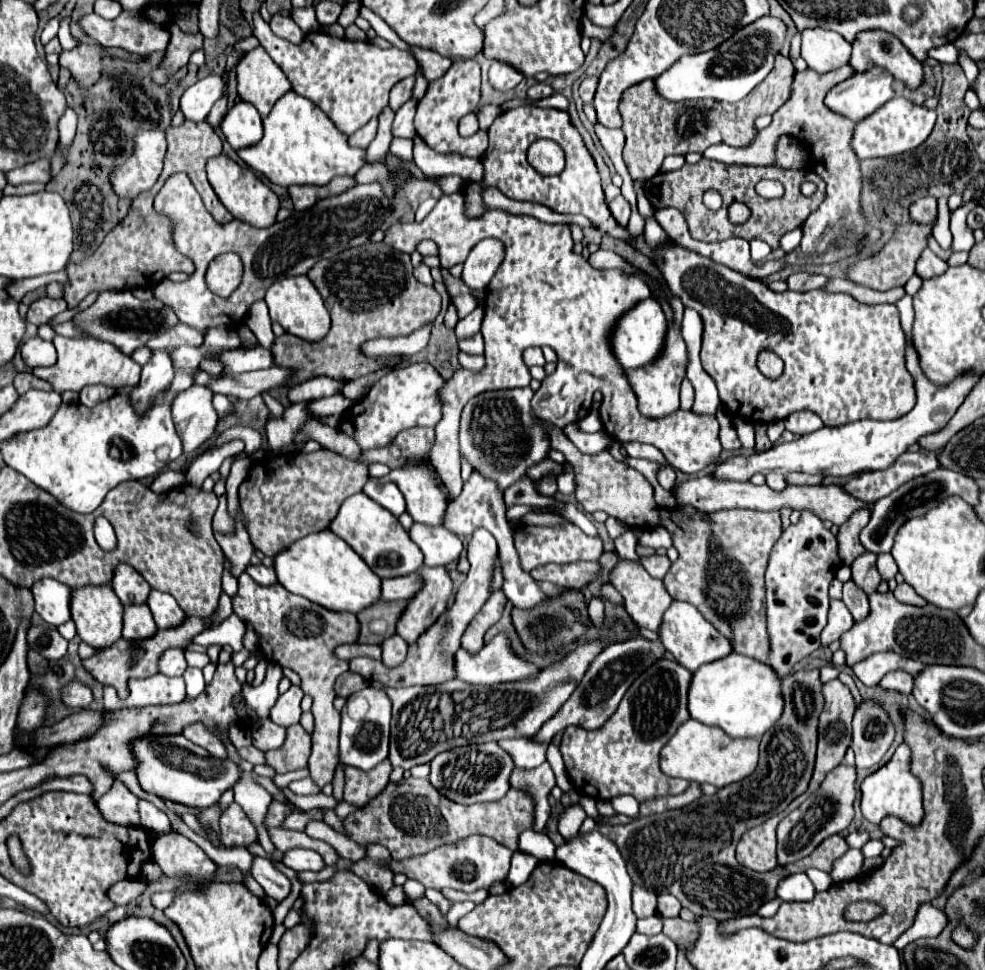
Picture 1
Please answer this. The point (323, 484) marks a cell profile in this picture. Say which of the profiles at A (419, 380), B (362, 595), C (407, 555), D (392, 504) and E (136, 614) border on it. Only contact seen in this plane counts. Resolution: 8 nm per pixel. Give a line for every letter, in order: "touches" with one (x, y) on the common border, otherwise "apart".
A: touches (395, 436)
B: touches (300, 537)
C: touches (341, 505)
D: touches (365, 484)
E: apart

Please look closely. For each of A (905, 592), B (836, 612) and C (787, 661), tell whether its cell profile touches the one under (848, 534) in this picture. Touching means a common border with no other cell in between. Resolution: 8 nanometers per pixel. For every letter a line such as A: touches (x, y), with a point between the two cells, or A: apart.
A: apart
B: apart
C: touches (837, 551)

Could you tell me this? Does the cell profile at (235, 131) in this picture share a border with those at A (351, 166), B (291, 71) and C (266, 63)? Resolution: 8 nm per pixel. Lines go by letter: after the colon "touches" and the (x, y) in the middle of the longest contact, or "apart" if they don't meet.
A: touches (254, 142)
B: apart
C: touches (255, 108)

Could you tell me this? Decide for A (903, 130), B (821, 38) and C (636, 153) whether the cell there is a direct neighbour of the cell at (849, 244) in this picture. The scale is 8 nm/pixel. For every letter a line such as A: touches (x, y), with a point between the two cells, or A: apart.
A: touches (851, 145)
B: touches (827, 71)
C: touches (788, 98)

